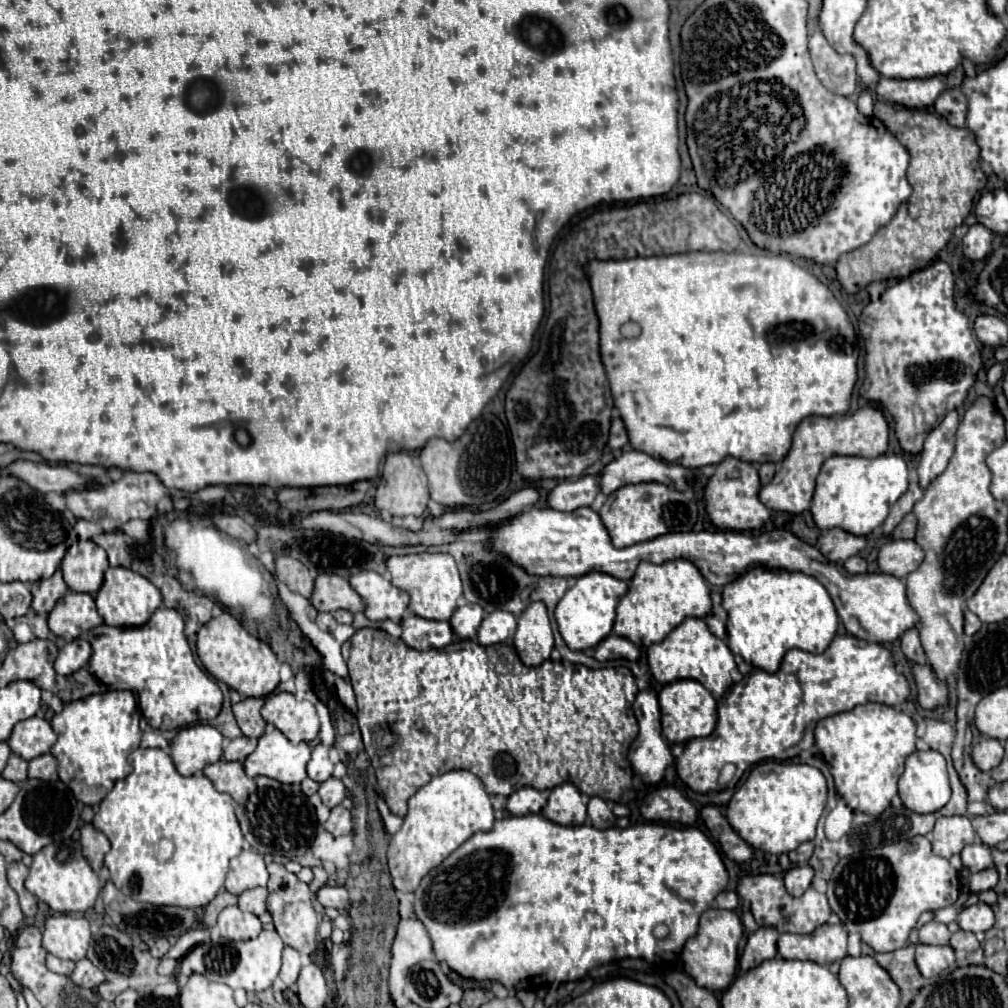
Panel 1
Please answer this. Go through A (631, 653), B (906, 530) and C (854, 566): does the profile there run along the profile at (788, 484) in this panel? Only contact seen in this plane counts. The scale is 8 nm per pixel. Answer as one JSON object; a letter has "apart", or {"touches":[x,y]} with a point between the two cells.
{"A":"apart","B":"apart","C":"apart"}

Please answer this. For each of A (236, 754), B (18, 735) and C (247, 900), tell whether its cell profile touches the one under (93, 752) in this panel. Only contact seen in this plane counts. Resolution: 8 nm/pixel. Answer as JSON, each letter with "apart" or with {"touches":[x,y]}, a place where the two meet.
{"A":"apart","B":{"touches":[55,732]},"C":"apart"}

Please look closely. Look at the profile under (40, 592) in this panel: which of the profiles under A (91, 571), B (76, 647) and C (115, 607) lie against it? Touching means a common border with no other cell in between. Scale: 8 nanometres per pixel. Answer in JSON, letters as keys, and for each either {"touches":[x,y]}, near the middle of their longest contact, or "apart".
{"A":{"touches":[63,577]},"B":"apart","C":"apart"}

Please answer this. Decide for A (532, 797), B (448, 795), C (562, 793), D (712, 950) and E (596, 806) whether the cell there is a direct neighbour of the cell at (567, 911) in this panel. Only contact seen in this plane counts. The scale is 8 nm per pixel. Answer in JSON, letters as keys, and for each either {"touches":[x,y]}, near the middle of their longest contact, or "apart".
{"A":{"touches":[523,814]},"B":{"touches":[454,850]},"C":{"touches":[561,824]},"D":{"touches":[698,924]},"E":{"touches":[599,827]}}

